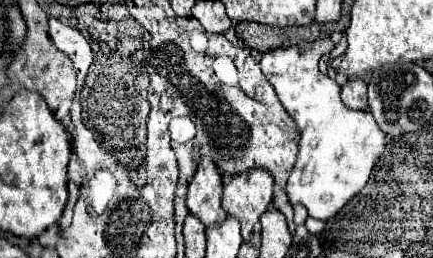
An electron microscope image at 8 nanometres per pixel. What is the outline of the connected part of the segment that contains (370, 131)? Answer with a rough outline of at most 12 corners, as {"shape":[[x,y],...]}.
{"shape":[[332,40],[260,60],[300,130],[290,204],[324,222],[386,148],[318,60]]}

